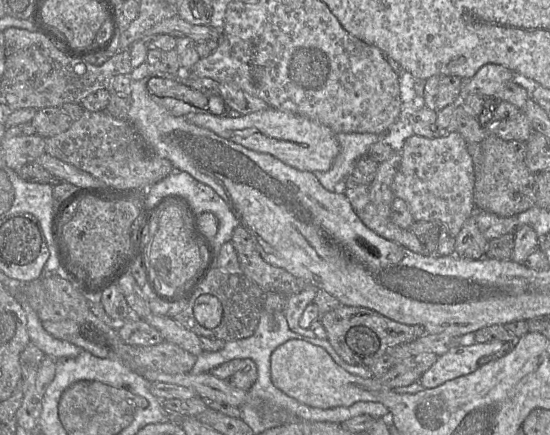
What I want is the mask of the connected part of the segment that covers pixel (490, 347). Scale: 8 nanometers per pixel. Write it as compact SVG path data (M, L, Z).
M515 341L511 342L487 342L487 343L476 343L470 346L457 346L450 349L447 353L443 354L438 358L438 360L432 365L430 369L428 369L418 380L425 389L432 389L438 387L445 382L465 376L473 373L479 367L478 360L484 356L492 355L498 352L504 345L504 343L511 343L513 347L517 343Z

